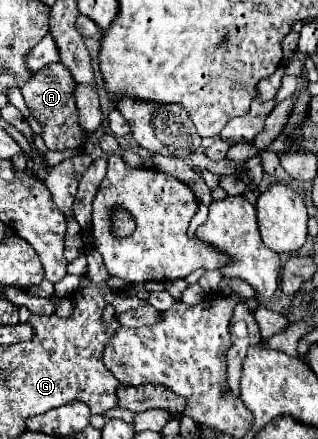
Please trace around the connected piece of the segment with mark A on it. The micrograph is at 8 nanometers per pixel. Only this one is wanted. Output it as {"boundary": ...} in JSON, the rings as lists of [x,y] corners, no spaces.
{"boundary":[[[61,62],[49,64],[49,68],[41,68],[33,76],[33,80],[29,80],[29,84],[21,86],[25,104],[31,110],[31,116],[41,124],[41,130],[43,130],[41,136],[49,150],[71,148],[71,134],[77,124],[77,108],[73,100],[73,90],[75,90],[75,80]]]}

